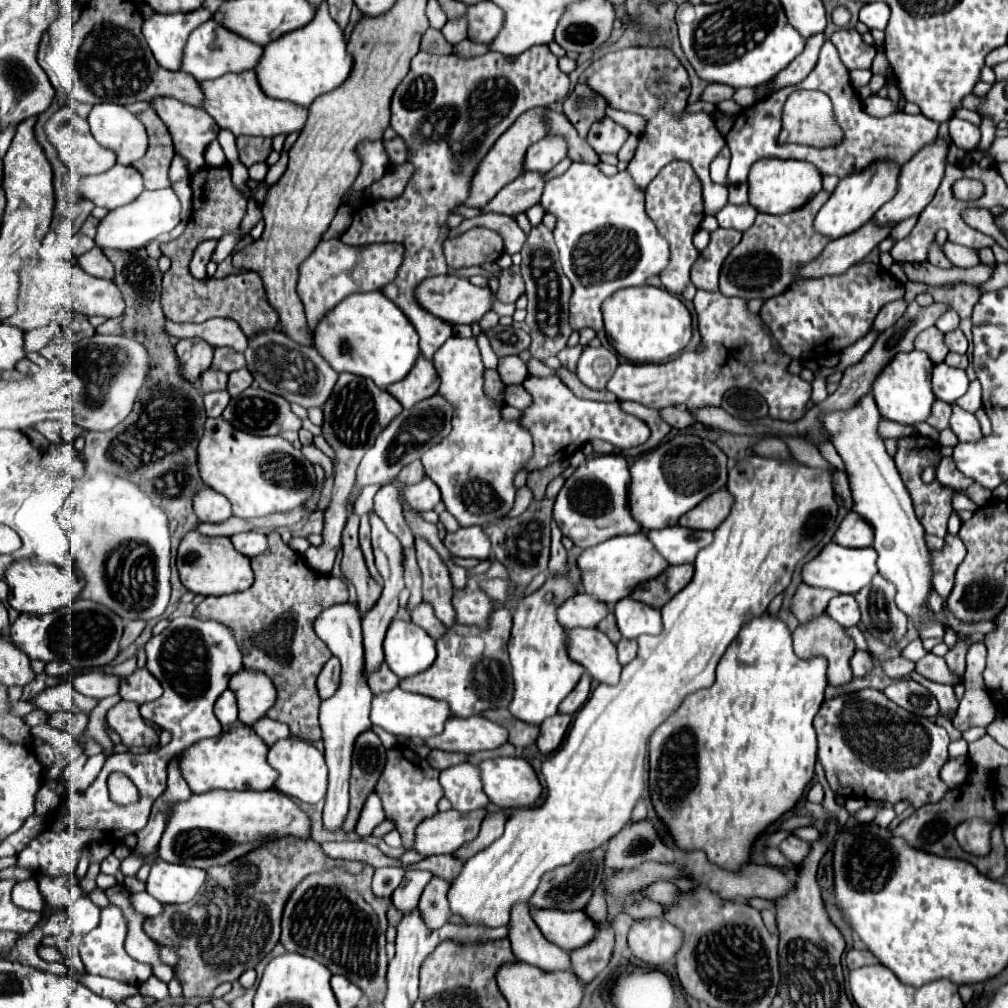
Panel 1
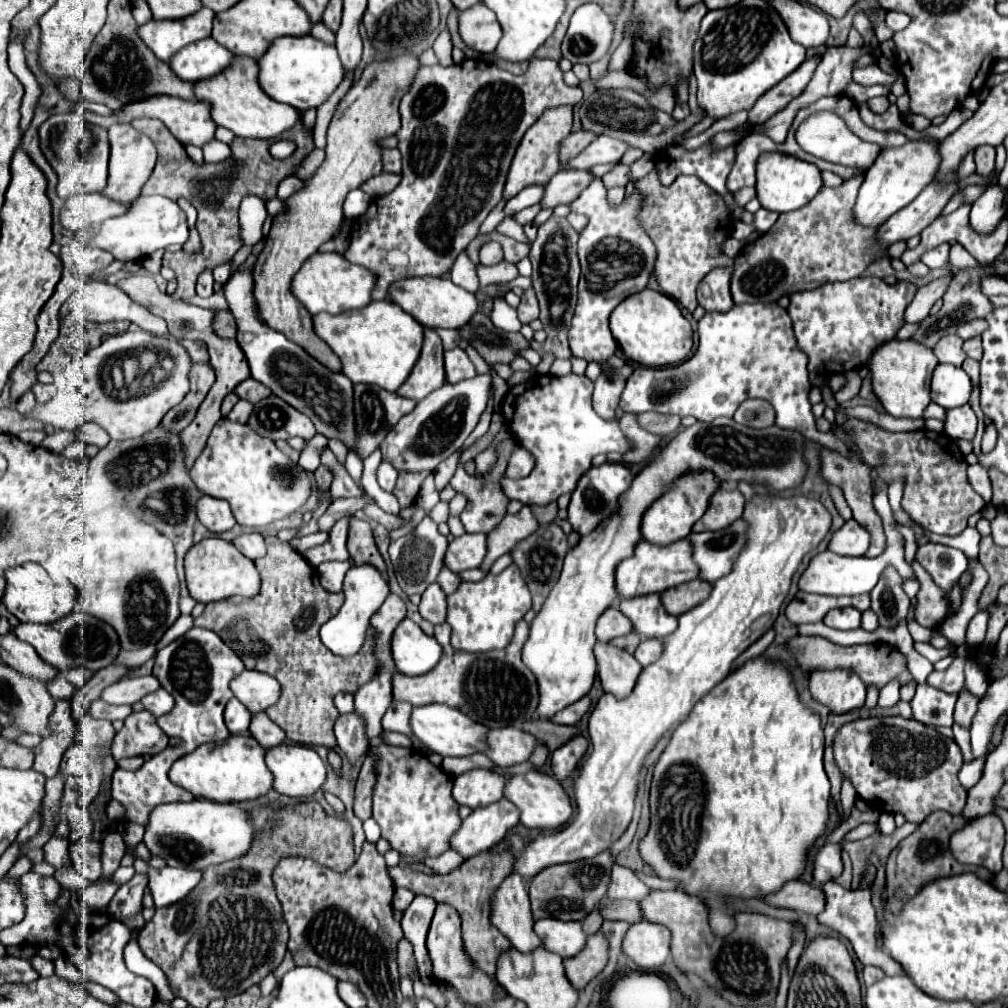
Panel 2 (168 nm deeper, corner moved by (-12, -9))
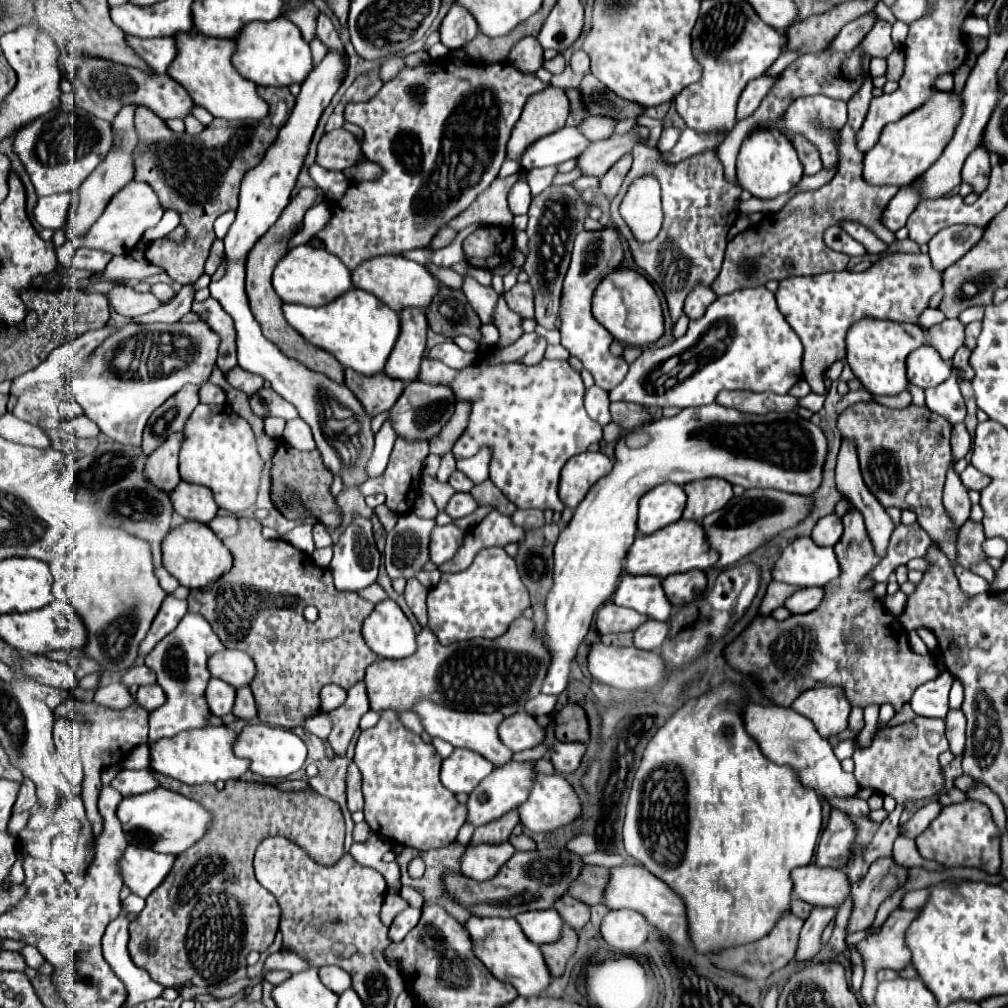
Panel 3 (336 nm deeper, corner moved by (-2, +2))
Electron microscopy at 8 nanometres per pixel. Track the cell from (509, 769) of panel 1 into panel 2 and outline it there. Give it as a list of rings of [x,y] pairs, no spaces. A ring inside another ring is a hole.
[[[530,770],[526,774],[516,774],[506,778],[504,784],[504,798],[508,798],[520,810],[520,822],[526,828],[540,828],[540,830],[554,830],[562,826],[572,816],[572,806],[568,794],[562,790],[560,782],[552,776],[546,776],[538,770]]]

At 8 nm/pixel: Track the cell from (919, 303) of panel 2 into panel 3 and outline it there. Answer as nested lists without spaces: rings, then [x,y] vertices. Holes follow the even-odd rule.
[[[952,225],[938,231],[928,243],[932,265],[940,271],[948,269],[982,239],[984,231],[986,227],[976,225]]]

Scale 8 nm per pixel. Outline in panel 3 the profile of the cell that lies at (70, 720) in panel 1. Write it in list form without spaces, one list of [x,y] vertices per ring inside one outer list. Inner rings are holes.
[[[24,779],[22,785],[20,785],[20,793],[18,793],[18,799],[14,803],[14,813],[22,813],[22,811],[28,811],[36,805],[36,789],[34,789],[34,783]]]

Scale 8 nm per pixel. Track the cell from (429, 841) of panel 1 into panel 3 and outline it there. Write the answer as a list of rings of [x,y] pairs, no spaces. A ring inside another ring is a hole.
[[[510,761],[502,767],[496,767],[472,793],[470,793],[470,799],[468,799],[468,823],[472,823],[474,827],[480,827],[480,825],[486,825],[498,817],[502,817],[506,811],[522,805],[530,791],[532,791],[532,785],[534,785],[534,779],[536,779],[538,771],[534,769],[534,761]]]

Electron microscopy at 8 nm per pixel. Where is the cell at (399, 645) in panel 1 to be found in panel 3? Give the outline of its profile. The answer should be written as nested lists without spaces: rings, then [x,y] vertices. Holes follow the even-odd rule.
[[[392,599],[380,601],[368,619],[364,619],[362,637],[384,659],[404,659],[416,651],[416,633]]]

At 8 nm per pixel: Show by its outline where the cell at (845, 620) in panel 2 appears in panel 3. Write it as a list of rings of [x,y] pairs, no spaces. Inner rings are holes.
[[[808,587],[808,589],[802,589],[802,591],[794,591],[784,601],[784,607],[790,613],[808,613],[808,611],[818,607],[822,597],[824,597],[824,589],[822,587]]]

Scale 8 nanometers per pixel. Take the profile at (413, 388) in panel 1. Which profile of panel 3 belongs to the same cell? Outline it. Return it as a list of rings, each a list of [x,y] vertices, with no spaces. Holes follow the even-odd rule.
[[[406,307],[400,311],[400,335],[384,367],[386,375],[402,381],[414,381],[420,369],[422,353],[426,347],[426,315],[416,307]]]

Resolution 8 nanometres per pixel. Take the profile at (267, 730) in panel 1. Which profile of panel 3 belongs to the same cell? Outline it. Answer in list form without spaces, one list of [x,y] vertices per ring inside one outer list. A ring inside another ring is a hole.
[[[248,685],[236,689],[236,703],[234,703],[232,713],[236,717],[240,717],[240,719],[252,719],[252,717],[256,717],[256,703],[254,703],[254,697],[252,697]]]

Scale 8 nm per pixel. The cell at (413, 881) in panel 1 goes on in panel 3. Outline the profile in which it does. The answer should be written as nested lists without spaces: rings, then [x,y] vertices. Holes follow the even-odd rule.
[[[406,907],[406,909],[394,919],[394,923],[390,925],[390,931],[388,931],[390,941],[392,941],[392,943],[400,943],[400,941],[418,925],[418,919],[420,919],[420,909]]]

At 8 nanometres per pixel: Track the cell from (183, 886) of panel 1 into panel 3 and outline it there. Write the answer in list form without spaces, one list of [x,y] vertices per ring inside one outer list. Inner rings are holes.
[[[128,845],[118,859],[122,883],[140,897],[148,897],[172,869],[174,855],[156,853],[146,847]]]

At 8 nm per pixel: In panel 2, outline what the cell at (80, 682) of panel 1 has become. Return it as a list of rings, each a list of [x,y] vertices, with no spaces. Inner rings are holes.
[[[124,676],[122,680],[106,686],[100,698],[108,704],[134,704],[158,688],[160,682],[154,676]]]

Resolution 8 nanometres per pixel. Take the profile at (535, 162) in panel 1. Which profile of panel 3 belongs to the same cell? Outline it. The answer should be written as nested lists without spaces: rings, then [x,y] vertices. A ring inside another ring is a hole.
[[[594,115],[594,117],[588,117],[580,131],[586,139],[590,141],[600,141],[600,139],[608,139],[612,133],[614,133],[614,127],[616,127],[616,119],[608,119],[608,117],[602,117],[602,115]]]

